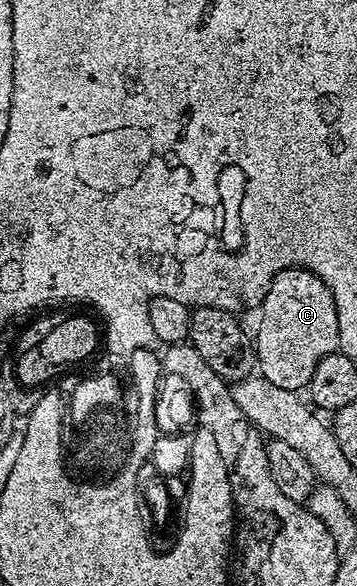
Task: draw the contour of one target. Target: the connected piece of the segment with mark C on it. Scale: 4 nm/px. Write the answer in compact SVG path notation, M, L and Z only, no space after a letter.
M287 268L279 272L268 287L258 315L260 325L256 328L256 336L254 332L254 355L259 375L286 390L307 389L318 362L340 347L333 289L310 270Z

